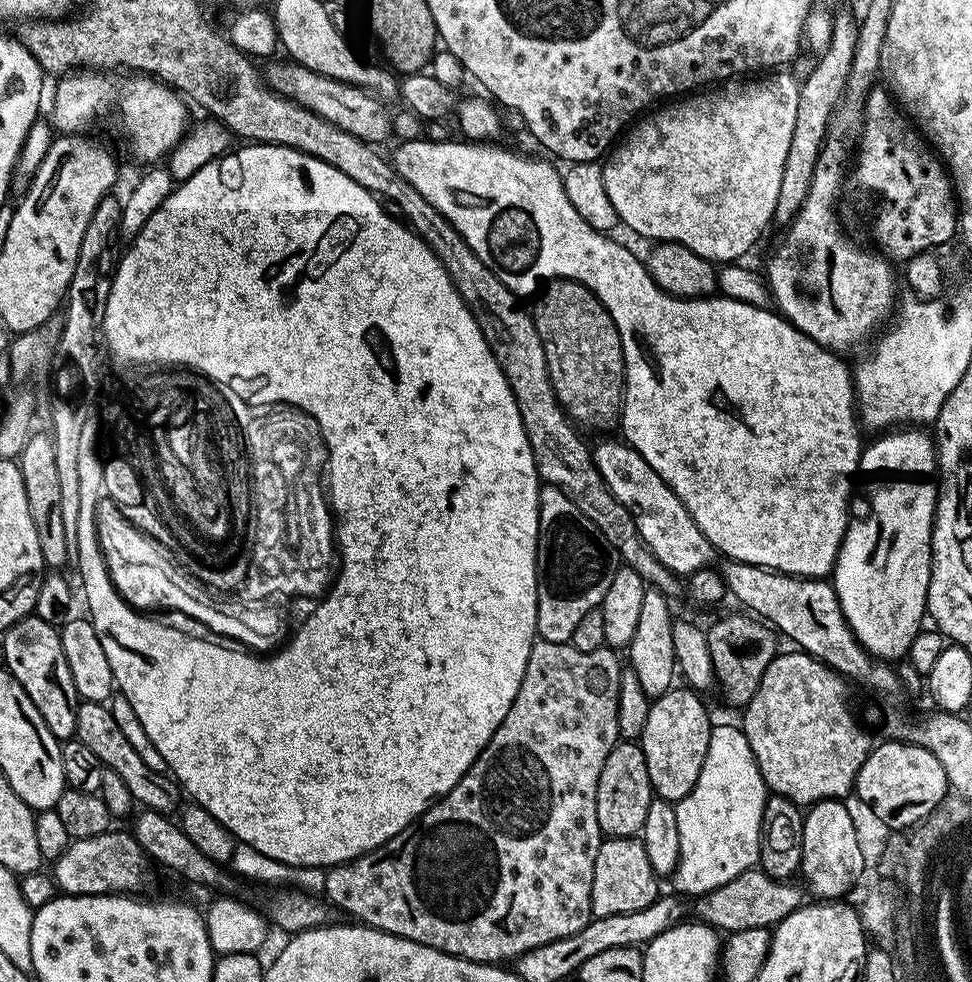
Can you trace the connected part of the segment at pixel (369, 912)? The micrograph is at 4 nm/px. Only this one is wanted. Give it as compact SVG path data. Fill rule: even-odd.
M537 639L526 662L526 674L522 678L522 686L518 686L518 694L506 718L502 718L490 742L480 751L478 759L468 767L468 773L450 789L447 796L440 797L409 828L404 828L398 835L372 852L362 854L344 864L333 864L327 869L324 874L323 895L329 905L336 910L341 908L348 915L345 917L369 928L377 928L425 944L434 950L460 956L463 960L473 960L475 964L499 965L501 962L512 962L526 950L534 950L534 946L542 946L546 942L578 934L578 930L582 930L582 926L586 926L588 921L593 919L594 858L598 858L598 846L602 839L596 809L598 774L602 774L602 762L606 762L606 754L610 754L610 750L614 750L614 746L620 740L618 686L622 665L616 656L619 655L607 646L583 652L574 650L570 642L559 644Z

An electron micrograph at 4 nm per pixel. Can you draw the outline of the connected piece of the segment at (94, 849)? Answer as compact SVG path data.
M109 830L96 837L73 839L57 860L52 873L57 887L66 896L107 896L109 894L140 894L152 880L152 868L142 846L131 831Z

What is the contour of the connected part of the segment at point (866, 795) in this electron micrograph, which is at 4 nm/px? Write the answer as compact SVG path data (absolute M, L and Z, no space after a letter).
M898 740L873 747L856 775L855 795L872 808L890 830L911 828L927 819L949 793L947 776L930 750Z

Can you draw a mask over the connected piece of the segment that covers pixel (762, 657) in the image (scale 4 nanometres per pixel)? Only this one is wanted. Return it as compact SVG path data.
M740 615L744 616L724 616L706 628L715 683L736 710L743 709L750 698L754 698L754 690L758 690L758 682L762 682L762 674L766 674L766 666L770 666L778 654L777 633L755 615Z

